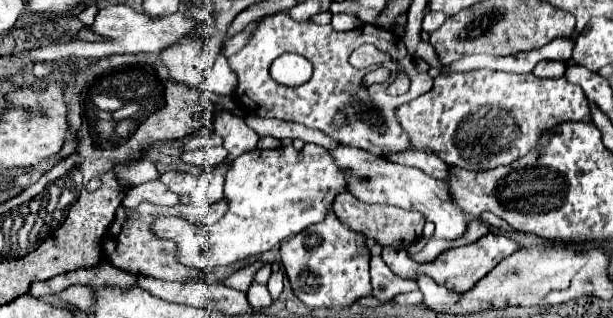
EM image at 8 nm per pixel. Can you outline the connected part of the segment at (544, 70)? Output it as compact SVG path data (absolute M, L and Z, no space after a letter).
M543 59L543 61L539 61L539 63L535 65L533 75L535 75L535 77L543 77L543 79L561 77L561 75L563 75L563 61L549 61L549 59Z

